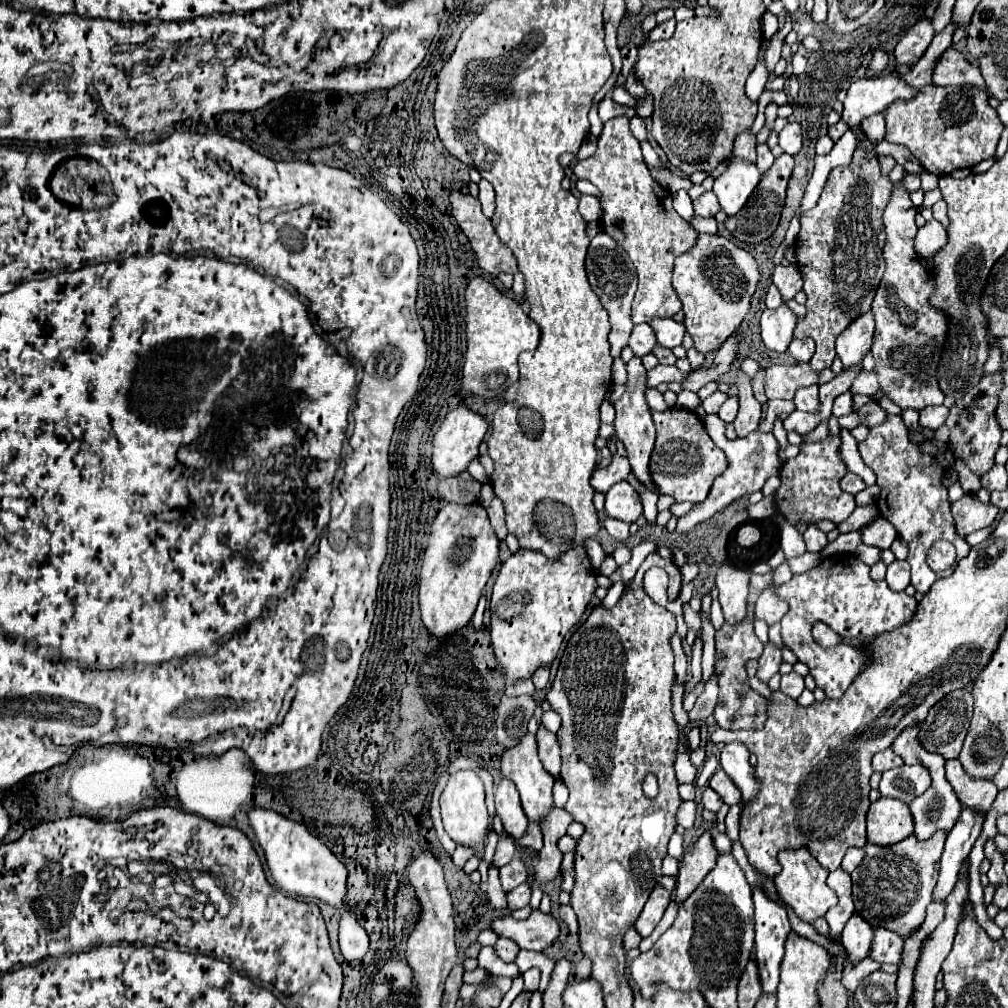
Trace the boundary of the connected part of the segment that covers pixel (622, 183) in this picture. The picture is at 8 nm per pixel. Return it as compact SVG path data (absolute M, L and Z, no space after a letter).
M617 115L617 119L609 119L599 137L597 153L579 161L573 173L579 179L589 179L601 191L601 229L613 239L621 239L617 243L629 253L637 269L639 289L633 299L633 323L673 317L681 311L681 301L671 285L673 263L679 255L693 249L699 233L673 209L671 193L651 177L641 155L641 145L629 129L629 117Z

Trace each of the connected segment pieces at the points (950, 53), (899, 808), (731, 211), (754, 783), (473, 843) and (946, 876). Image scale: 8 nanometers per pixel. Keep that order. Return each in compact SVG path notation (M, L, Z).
M949 47L941 59L937 61L935 75L933 75L935 85L973 85L981 87L981 91L987 91L985 79L981 79L981 71L977 65L969 63L963 53L959 53L955 47Z
M881 797L871 803L867 813L867 839L869 843L889 845L913 833L913 815L907 803Z
M731 157L727 171L721 177L717 177L713 185L713 193L717 195L721 209L729 217L741 211L741 207L745 207L747 199L759 185L759 179L761 179L761 173L757 171L755 163Z
M727 743L721 751L721 767L741 791L741 807L757 797L761 781L755 777L755 767L749 763L749 751L741 743Z
M457 771L451 775L451 779L441 795L441 815L443 815L445 831L455 843L477 849L477 851L484 849L487 829L489 829L489 813L485 807L483 783L475 771Z
M963 807L961 819L957 819L953 831L949 831L947 841L945 841L945 851L941 855L941 869L939 869L939 883L935 887L933 899L945 899L957 881L957 871L959 865L965 861L969 855L975 839L981 833L983 827L983 811L973 811L973 807Z

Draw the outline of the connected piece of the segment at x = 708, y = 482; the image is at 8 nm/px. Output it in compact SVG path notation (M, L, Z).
M669 409L665 413L653 411L653 423L657 427L657 441L651 455L651 475L659 493L681 501L701 503L709 495L713 479L727 467L725 453L709 439L701 419L687 409Z

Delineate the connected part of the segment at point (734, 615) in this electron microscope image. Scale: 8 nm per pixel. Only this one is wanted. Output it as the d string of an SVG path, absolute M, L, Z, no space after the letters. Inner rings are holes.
M731 565L719 567L717 589L719 589L719 603L723 607L727 623L737 625L741 623L741 619L745 619L747 587L749 587L749 571Z

